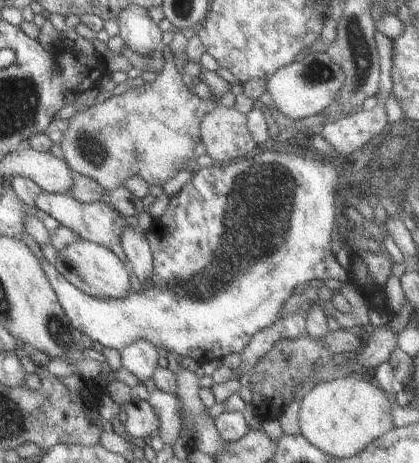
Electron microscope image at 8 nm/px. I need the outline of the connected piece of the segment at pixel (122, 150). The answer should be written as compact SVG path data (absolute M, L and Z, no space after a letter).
M165 53L162 69L153 81L129 88L119 95L111 94L103 102L89 106L87 111L74 113L69 119L69 127L62 132L59 145L70 171L93 179L105 192L123 186L125 180L134 175L141 177L148 185L161 187L177 171L184 169L188 159L196 161L193 149L200 141L198 127L207 112L206 103L181 82L174 57Z

